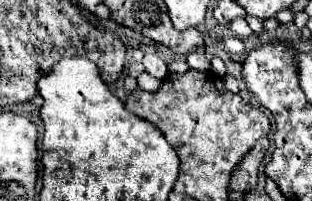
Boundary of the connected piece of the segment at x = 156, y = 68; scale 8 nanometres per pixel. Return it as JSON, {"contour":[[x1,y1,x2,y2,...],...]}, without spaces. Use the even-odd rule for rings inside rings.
{"contour":[[145,55,143,57,143,65,145,65,145,71,157,79,163,79,167,75,167,65,165,61,159,57,159,55]]}

